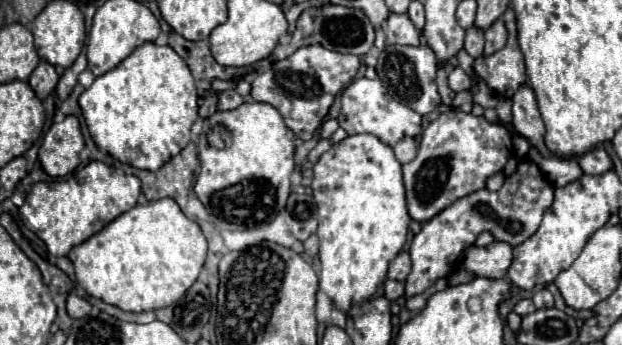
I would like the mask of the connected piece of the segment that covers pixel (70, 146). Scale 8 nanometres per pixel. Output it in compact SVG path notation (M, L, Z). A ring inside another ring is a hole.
M69 115L61 123L53 123L39 149L39 161L47 175L65 177L81 163L79 153L85 147L77 117Z

